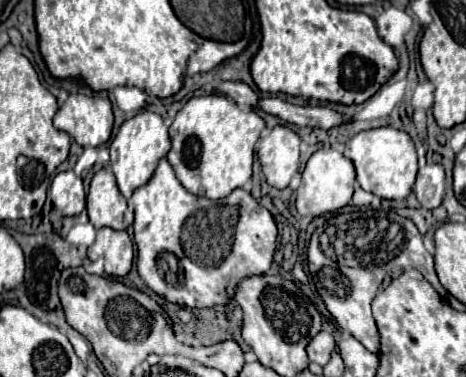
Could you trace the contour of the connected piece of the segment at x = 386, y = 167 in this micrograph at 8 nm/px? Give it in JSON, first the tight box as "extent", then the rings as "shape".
{"extent":[344,127,418,199],"shape":[[[378,127],[370,131],[360,131],[354,135],[344,149],[344,155],[352,159],[356,165],[360,187],[380,199],[406,199],[414,187],[418,173],[418,157],[414,149],[414,141],[406,131],[394,127]]]}

